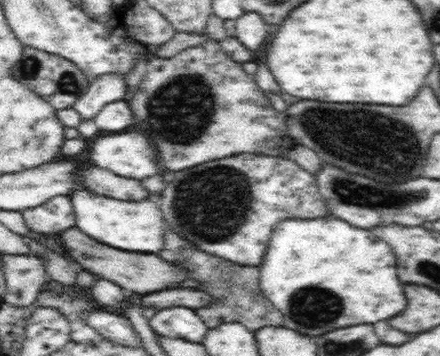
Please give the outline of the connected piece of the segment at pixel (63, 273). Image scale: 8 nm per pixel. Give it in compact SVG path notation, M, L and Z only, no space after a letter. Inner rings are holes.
M26 239L31 253L37 258L42 258L46 266L46 273L50 281L56 281L69 287L76 284L77 273L80 272L80 266L67 260L65 256L58 255L33 239Z

